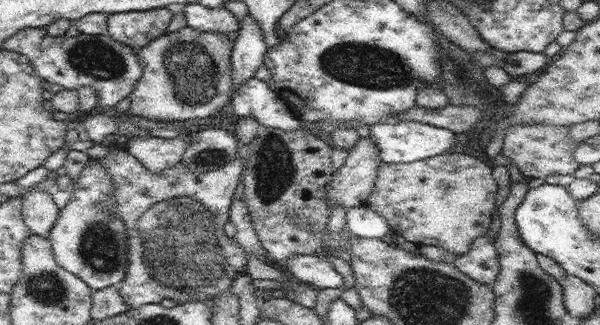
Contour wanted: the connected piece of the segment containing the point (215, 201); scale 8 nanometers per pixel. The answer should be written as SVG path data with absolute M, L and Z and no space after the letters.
M242 117L234 126L236 127L236 131L233 134L240 145L239 155L233 161L230 161L227 165L224 165L215 171L208 171L207 173L193 173L188 167L185 167L182 164L182 160L180 160L179 163L175 164L173 167L167 168L161 173L151 173L147 166L143 165L142 162L139 161L132 153L128 152L127 143L125 146L108 146L108 148L111 150L111 154L103 159L98 160L100 164L103 164L107 168L107 171L111 174L112 180L116 185L116 191L112 193L112 197L110 197L108 201L101 201L98 203L98 206L104 210L113 212L114 216L120 217L125 222L128 233L129 266L127 268L127 273L125 274L125 279L117 288L119 290L119 295L121 295L121 298L125 301L125 304L129 308L139 309L139 307L146 304L161 304L163 299L173 299L173 301L177 302L177 304L188 302L205 302L205 300L209 300L209 298L215 298L221 293L229 290L233 280L245 271L245 267L247 265L247 258L245 258L246 253L235 241L234 237L229 238L225 234L223 227L225 227L225 223L230 221L229 210L230 206L232 205L232 199L238 193L238 190L240 190L241 182L239 181L239 176L240 173L243 173L244 164L243 161L241 161L241 158L245 156L244 150L247 149L247 145L249 145L253 139L255 139L261 124L254 117Z

